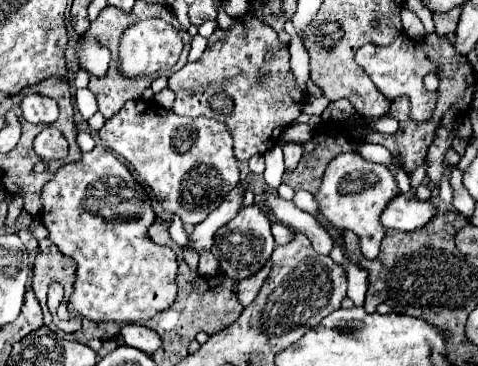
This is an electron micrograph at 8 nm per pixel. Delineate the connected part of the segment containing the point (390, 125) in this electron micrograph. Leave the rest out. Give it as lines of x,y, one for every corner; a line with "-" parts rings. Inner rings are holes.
379,118
377,122
375,122
375,130
379,130
379,132
385,132
385,134
393,134
393,132
397,132
397,120
393,120
393,118

